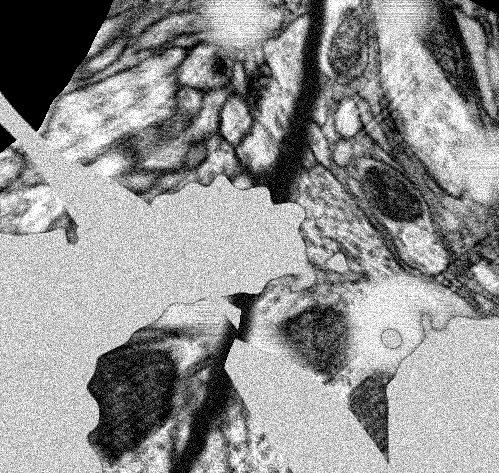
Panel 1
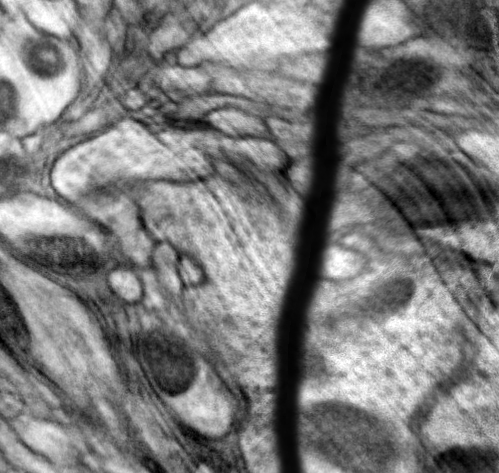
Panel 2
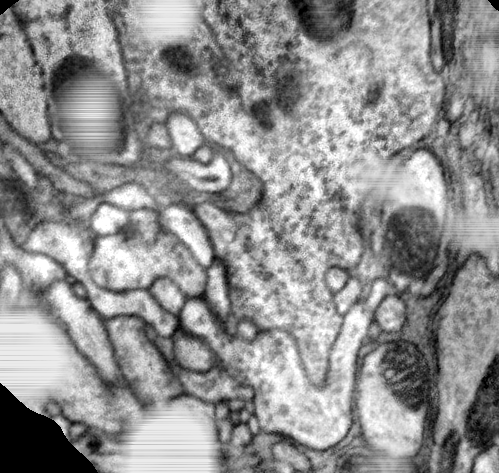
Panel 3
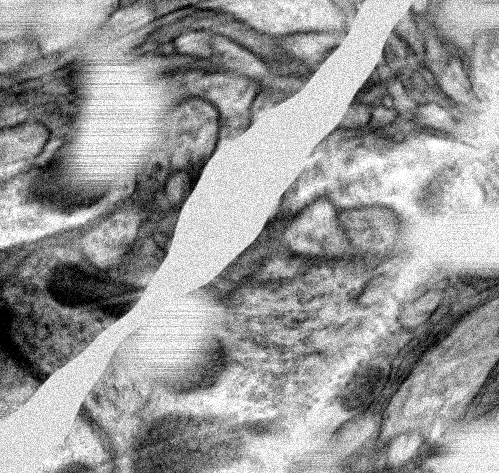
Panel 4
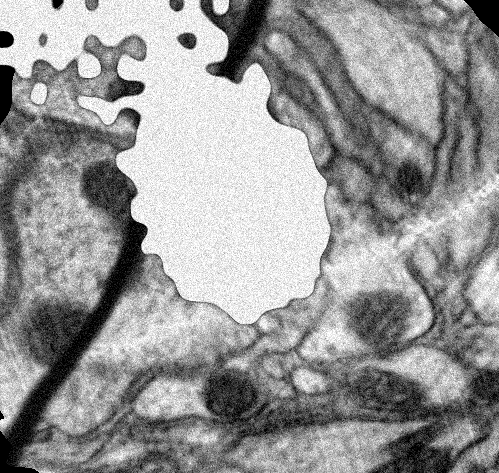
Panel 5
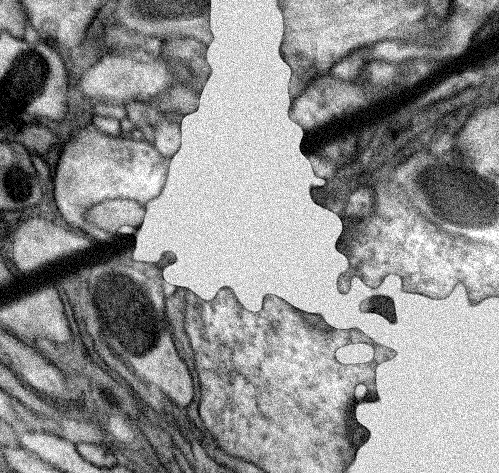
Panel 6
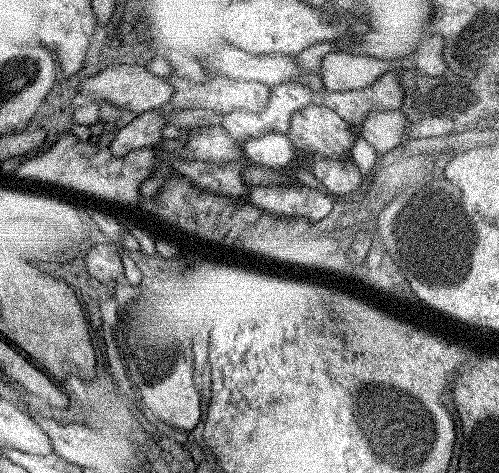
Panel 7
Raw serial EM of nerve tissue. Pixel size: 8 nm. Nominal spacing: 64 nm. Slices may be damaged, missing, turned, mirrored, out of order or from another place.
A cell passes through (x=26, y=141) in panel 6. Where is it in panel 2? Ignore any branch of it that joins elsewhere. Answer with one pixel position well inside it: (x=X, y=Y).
(x=92, y=121)

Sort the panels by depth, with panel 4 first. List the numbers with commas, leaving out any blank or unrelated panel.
4, 5, 1, 2, 3, 7, 6

